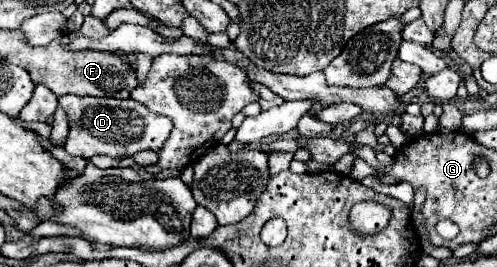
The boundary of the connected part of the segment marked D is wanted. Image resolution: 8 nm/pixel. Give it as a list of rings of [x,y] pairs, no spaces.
[[[65,95],[59,97],[59,107],[65,109],[69,117],[69,135],[65,143],[65,151],[69,155],[79,157],[93,157],[93,155],[109,155],[113,159],[125,155],[133,157],[139,151],[151,149],[159,151],[163,143],[167,141],[167,135],[171,133],[171,121],[167,117],[151,113],[141,103],[121,101],[121,99],[109,99],[109,97],[77,97],[77,95]]]

